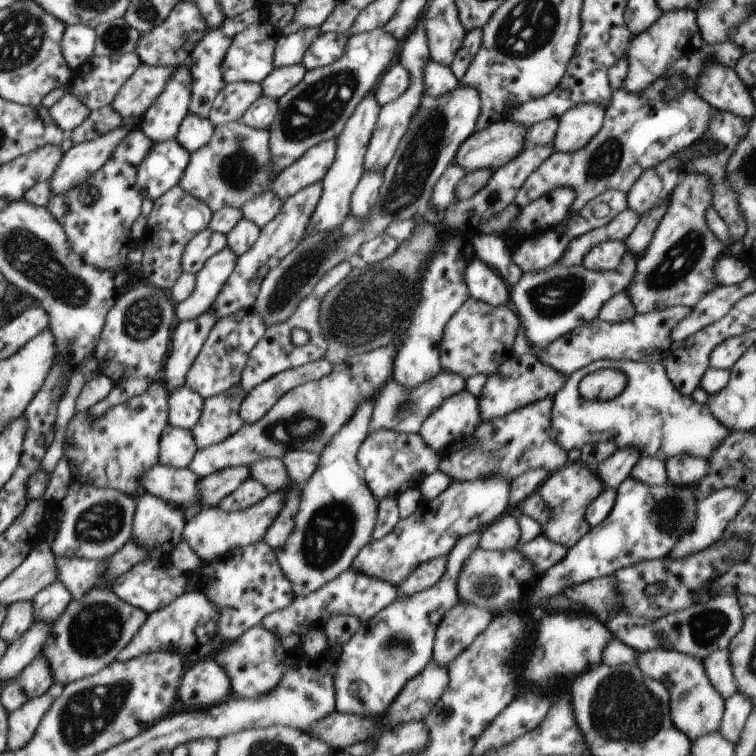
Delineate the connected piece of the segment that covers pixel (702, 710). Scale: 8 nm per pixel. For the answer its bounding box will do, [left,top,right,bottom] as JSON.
[638,648,725,743]

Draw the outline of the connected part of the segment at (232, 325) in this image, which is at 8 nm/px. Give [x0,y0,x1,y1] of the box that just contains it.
[186,307,266,400]

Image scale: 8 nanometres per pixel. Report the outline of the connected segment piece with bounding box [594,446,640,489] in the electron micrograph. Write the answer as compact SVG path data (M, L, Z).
M628 446L620 448L612 456L608 456L601 465L594 470L604 489L617 489L617 487L629 477L632 468L640 461L640 454Z

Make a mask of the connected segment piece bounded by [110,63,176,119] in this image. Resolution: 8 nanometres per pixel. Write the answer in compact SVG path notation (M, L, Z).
M146 66L138 69L122 84L111 103L114 112L123 118L140 119L164 92L166 80L174 74L175 66Z

